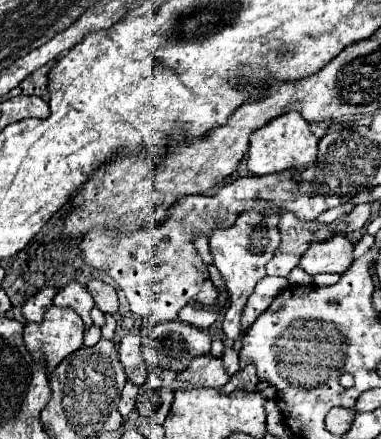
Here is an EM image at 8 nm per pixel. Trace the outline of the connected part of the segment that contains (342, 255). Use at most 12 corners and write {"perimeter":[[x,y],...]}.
{"perimeter":[[344,235],[314,241],[298,267],[308,275],[344,273],[352,243]]}

